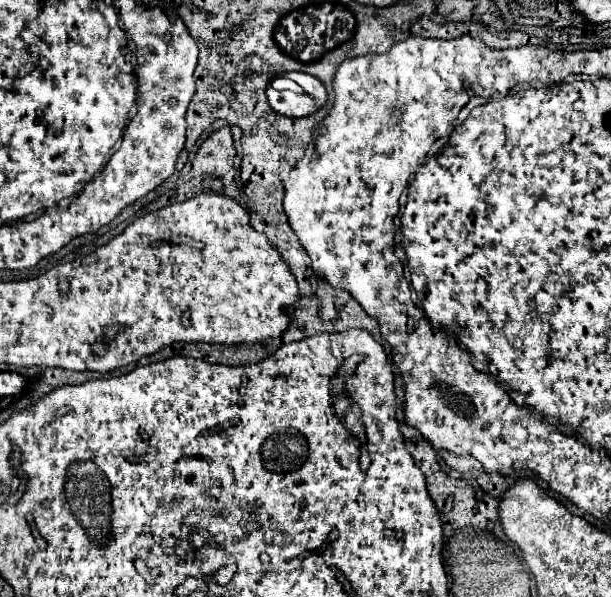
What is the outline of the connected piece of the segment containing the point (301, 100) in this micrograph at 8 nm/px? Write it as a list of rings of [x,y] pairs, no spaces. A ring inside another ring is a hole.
[[[287,72],[285,76],[303,86],[303,94],[267,88],[267,100],[275,112],[289,118],[301,118],[315,114],[319,108],[327,104],[327,90],[319,78],[305,72]]]

